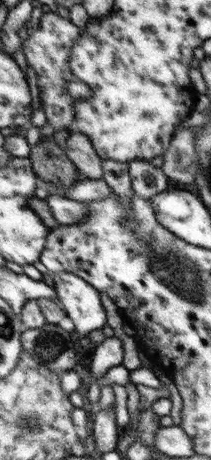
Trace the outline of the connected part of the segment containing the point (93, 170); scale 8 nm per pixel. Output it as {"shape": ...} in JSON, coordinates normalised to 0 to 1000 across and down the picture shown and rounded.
{"shape":[[[336,289],[303,311],[313,339],[408,389],[474,391],[488,383],[483,343],[398,289]]]}

